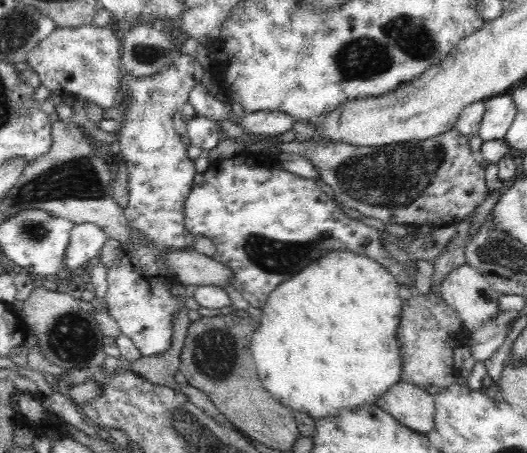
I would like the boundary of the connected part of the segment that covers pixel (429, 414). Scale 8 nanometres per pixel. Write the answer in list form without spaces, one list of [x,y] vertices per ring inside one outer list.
[[[401,380],[389,388],[376,405],[415,433],[427,436],[436,431],[434,397],[415,385]]]

